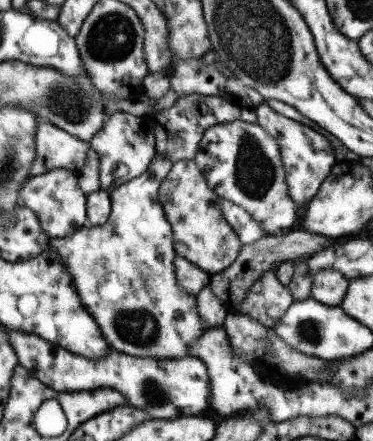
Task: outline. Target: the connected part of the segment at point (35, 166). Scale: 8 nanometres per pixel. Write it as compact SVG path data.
M38 118L37 123L36 157L30 165L32 177L40 176L52 169L80 171L91 144L54 126L46 118Z

